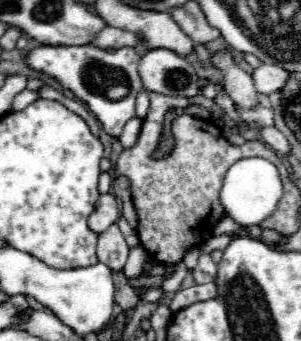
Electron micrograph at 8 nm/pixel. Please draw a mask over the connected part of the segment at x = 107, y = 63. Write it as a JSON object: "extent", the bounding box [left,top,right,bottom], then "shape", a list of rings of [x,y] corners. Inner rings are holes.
{"extent":[26,46,144,138],"shape":[[[36,46],[26,54],[26,62],[34,72],[44,72],[52,76],[62,88],[70,90],[76,98],[88,104],[94,116],[100,120],[106,134],[118,138],[124,124],[134,118],[134,96],[144,88],[138,76],[140,54],[136,48],[120,48],[120,50],[102,50],[98,46]],[[126,86],[128,94],[120,100],[108,98],[108,88]]]}

